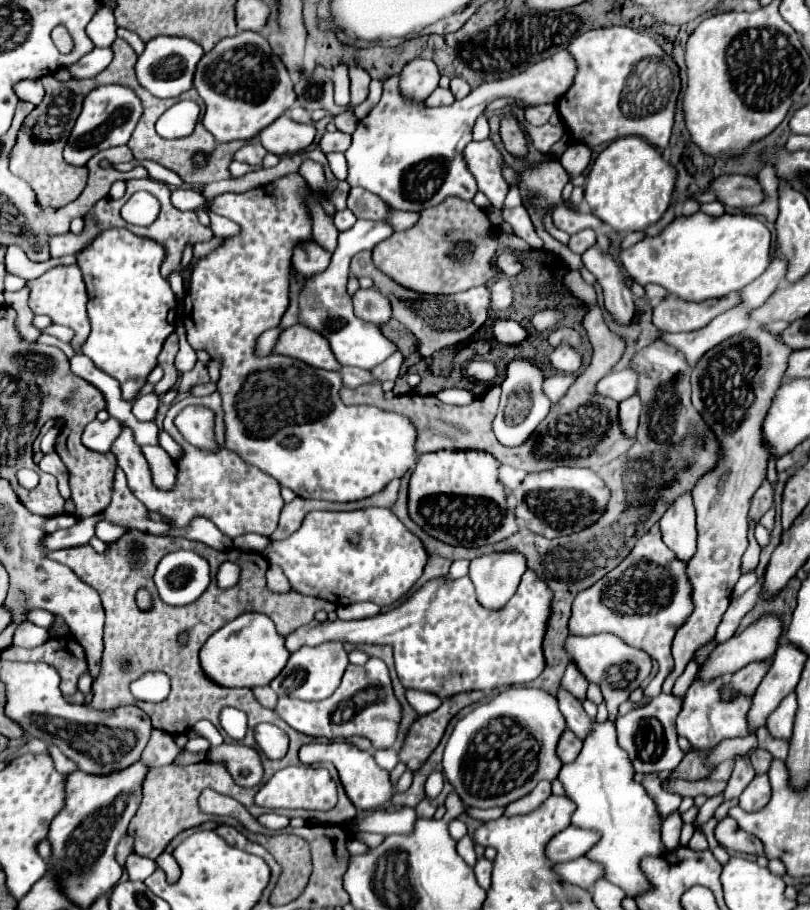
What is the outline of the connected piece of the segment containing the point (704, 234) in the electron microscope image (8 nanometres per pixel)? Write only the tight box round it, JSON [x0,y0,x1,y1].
[617,214,769,302]

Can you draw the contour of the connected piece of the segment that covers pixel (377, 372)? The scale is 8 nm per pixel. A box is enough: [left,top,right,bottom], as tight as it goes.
[371,350,403,382]

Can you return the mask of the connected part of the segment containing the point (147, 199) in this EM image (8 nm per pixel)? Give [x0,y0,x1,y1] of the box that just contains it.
[121,192,159,226]

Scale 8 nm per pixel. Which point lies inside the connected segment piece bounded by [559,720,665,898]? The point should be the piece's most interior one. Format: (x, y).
(600, 781)

